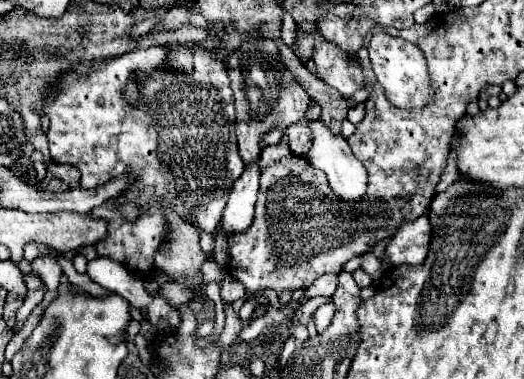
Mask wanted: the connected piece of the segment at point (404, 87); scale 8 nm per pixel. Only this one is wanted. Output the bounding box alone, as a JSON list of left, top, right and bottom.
[369,32,431,110]

